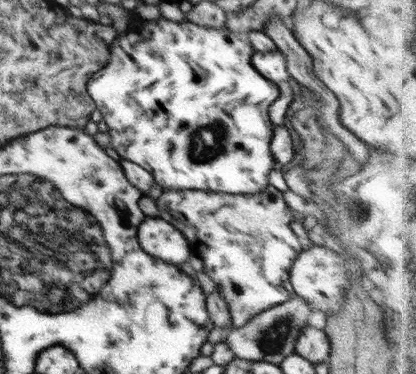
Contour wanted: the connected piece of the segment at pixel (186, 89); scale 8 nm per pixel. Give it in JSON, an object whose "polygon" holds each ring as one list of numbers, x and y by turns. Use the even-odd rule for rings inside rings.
{"polygon":[[161,16,155,22,145,22,135,32,123,36,119,33,110,41,109,52,108,63,88,80,86,88,108,126,108,133,111,136,109,146,113,147,121,158,130,160,151,172,156,184,164,190,227,192,227,194,241,195,263,192,269,186,267,176,275,167,275,157,270,149,274,124,270,121,268,110,269,105,279,98,283,86,267,80,257,72,256,68,253,68,252,58,255,50,251,44,240,40,224,27,216,29,200,26,188,20,174,22]]}

